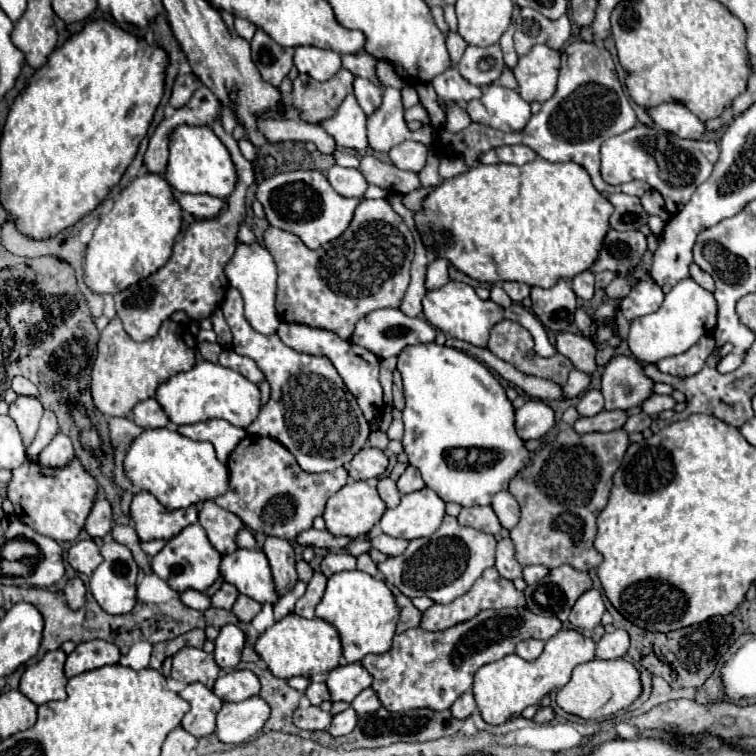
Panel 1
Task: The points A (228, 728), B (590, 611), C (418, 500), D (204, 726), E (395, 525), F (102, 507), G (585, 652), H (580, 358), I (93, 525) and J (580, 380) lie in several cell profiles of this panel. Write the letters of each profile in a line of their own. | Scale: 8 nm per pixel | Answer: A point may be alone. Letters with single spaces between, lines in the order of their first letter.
A
B
C E
D
F I
G
H
J

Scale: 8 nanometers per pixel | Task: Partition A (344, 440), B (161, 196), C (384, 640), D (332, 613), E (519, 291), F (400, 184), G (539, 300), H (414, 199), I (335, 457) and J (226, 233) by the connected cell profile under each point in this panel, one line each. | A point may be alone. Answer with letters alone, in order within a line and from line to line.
A I
B
C D
E
F
G
H
J

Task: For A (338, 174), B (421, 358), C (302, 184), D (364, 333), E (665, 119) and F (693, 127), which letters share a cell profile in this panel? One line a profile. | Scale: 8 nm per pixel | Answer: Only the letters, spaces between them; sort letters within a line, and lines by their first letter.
A
B
C
D
E F

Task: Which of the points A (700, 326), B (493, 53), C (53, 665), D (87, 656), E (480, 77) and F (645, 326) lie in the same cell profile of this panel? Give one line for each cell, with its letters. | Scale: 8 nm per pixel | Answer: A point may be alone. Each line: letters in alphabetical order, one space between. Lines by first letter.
A F
B E
C
D

